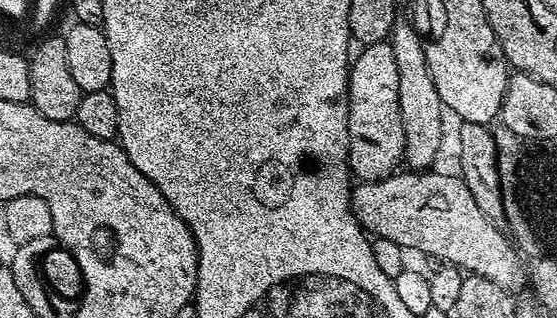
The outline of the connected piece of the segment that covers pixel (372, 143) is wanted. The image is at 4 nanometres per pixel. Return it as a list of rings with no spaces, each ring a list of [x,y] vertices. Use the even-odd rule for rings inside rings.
[[[390,41],[378,42],[362,47],[358,51],[360,54],[354,55],[353,61],[349,66],[347,75],[347,103],[349,104],[349,164],[351,173],[359,182],[376,182],[382,178],[388,178],[390,174],[396,173],[404,161],[403,153],[405,152],[405,128],[401,128],[401,104],[397,104],[397,63],[393,60],[393,48]]]

